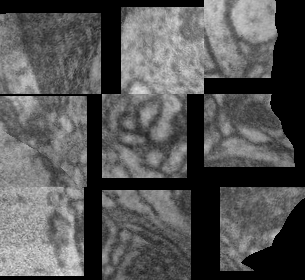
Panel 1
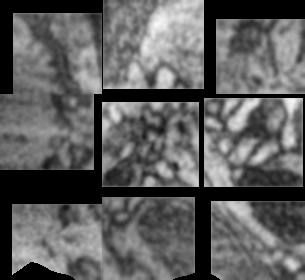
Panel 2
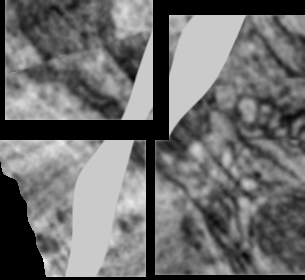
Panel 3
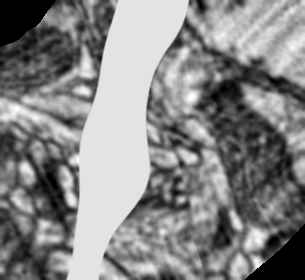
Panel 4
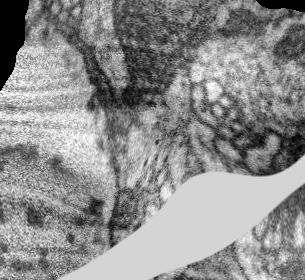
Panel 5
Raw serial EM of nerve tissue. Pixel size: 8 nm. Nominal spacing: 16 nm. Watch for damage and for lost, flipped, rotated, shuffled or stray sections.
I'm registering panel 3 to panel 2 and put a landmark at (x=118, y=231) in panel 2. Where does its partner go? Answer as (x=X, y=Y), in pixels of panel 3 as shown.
(x=248, y=261)

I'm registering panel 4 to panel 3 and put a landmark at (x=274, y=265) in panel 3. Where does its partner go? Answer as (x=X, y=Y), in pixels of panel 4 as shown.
(x=56, y=24)

